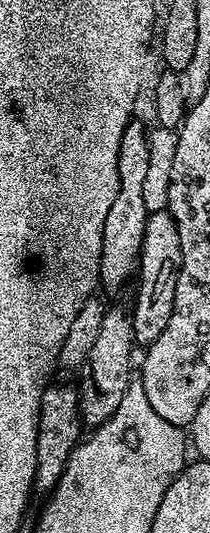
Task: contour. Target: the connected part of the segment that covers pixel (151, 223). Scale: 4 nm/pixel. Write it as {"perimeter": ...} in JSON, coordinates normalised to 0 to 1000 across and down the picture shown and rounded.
{"perimeter":[[[771,388],[700,398],[686,418],[686,456],[648,514],[657,559],[629,565],[629,614],[638,644],[657,651],[705,651],[762,636],[781,614],[800,614],[800,598],[819,598],[819,576],[838,561],[838,523],[857,516],[867,473],[857,471],[857,433],[838,426],[838,411],[805,390]]]}

